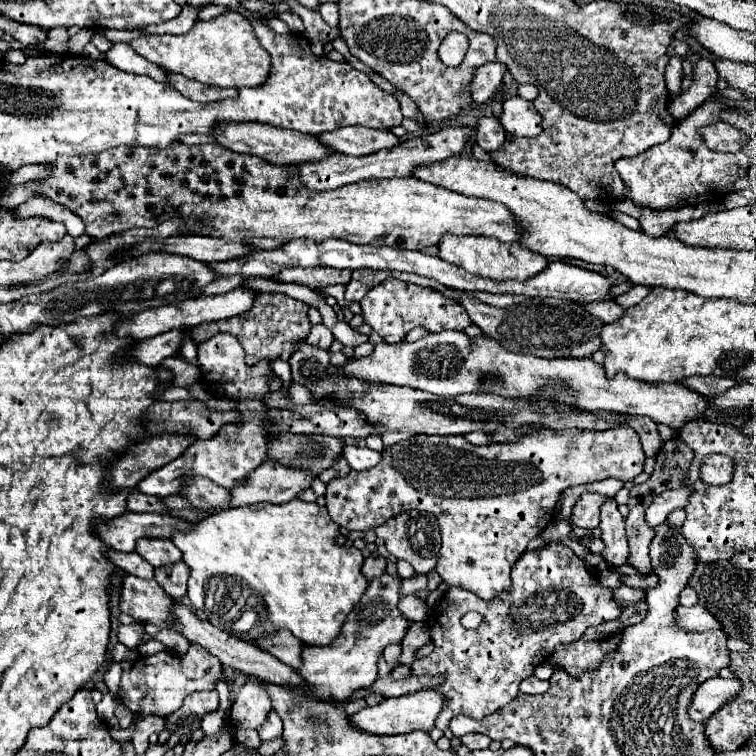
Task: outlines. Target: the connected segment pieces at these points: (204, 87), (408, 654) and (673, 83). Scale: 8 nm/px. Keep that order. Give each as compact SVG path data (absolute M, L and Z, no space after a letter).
M168 74L168 78L170 78L170 86L174 90L178 90L182 96L196 100L196 102L202 102L202 104L220 102L220 100L226 100L226 98L232 98L234 94L238 94L238 90L234 90L234 88L208 86L208 84L202 84L202 82L188 80L182 74Z
M425 621L413 622L406 636L404 637L401 647L402 653L398 658L398 664L411 665L415 660L416 652L431 642L430 634L428 632L428 624Z
M674 56L666 66L666 86L670 94L678 94L680 84L682 84L682 56Z

